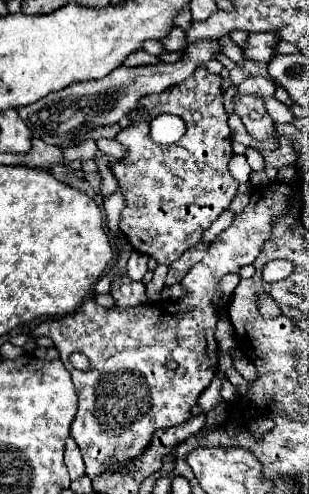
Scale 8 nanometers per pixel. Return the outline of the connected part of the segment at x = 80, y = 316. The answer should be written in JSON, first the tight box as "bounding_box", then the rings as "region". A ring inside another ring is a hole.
{"bounding_box":[29,182,293,478],"region":[[[271,182],[261,188],[253,188],[249,204],[239,212],[231,226],[223,230],[213,242],[209,252],[201,262],[197,262],[187,276],[181,280],[185,288],[185,296],[177,300],[157,300],[149,306],[139,304],[137,308],[103,308],[95,300],[85,300],[77,312],[63,316],[61,320],[43,320],[37,328],[29,334],[33,336],[47,336],[53,340],[53,346],[59,352],[61,362],[71,372],[71,380],[77,392],[77,414],[71,424],[71,436],[81,448],[87,474],[95,478],[97,474],[105,472],[109,466],[121,466],[127,460],[139,456],[151,442],[151,436],[159,428],[177,426],[191,418],[191,408],[197,404],[199,394],[209,386],[217,370],[217,340],[215,340],[215,326],[217,326],[217,310],[215,310],[215,292],[223,276],[239,274],[239,270],[251,264],[261,252],[264,242],[271,235],[273,218],[287,214],[291,204],[293,189],[283,182]],[[81,352],[89,358],[89,370],[81,372],[69,364],[69,354]],[[169,360],[177,362],[175,370],[167,370],[165,364]]]}

